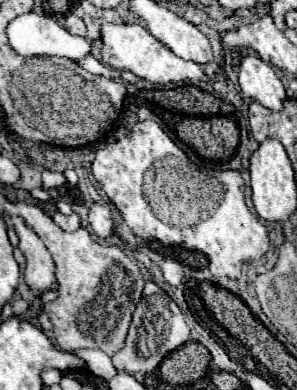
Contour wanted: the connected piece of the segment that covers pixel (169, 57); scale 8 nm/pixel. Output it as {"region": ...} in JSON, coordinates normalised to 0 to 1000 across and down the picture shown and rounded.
{"region":[[[354,62],[340,77],[340,103],[347,103],[347,128],[340,128],[340,154],[367,164],[387,179],[434,179],[455,195],[502,205],[515,215],[596,215],[623,205],[717,205],[724,185],[744,174],[731,154],[704,164],[663,164],[643,154],[609,154],[596,149],[569,123],[535,113],[495,72],[475,62]]]}

